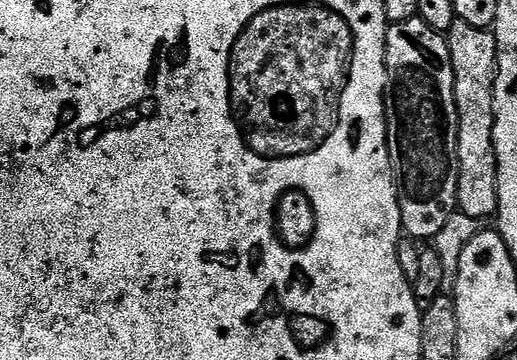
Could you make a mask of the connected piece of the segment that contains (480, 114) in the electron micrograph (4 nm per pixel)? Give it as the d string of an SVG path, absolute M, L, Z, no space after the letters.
M457 19L446 32L454 69L454 97L458 109L458 211L487 221L498 209L498 161L494 149L494 85L496 84L496 36L487 27L475 27Z

